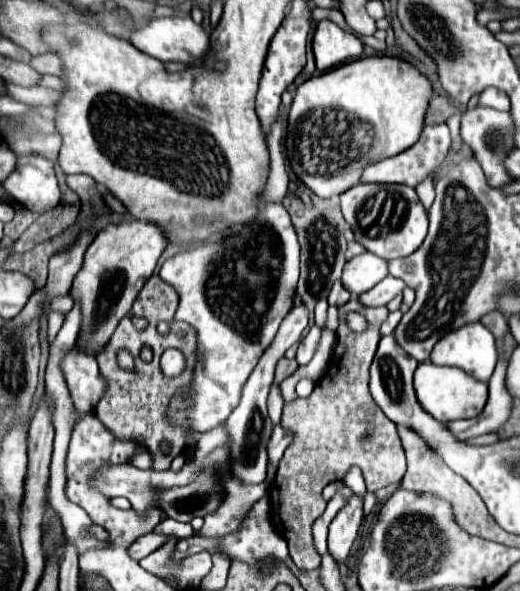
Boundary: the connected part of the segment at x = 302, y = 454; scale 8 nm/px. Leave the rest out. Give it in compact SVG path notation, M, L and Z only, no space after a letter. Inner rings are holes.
M355 297L339 307L337 345L325 377L307 399L295 399L283 405L281 425L293 433L293 443L281 457L275 483L269 487L269 501L273 507L273 525L285 535L289 555L303 571L313 571L321 565L321 557L313 547L311 523L325 511L323 489L329 483L343 479L351 467L361 469L367 491L397 483L405 475L405 451L397 435L397 425L381 415L369 393L369 365L381 339L379 327L387 315L387 307L363 307ZM351 311L365 315L369 323L365 331L349 331L345 315Z

